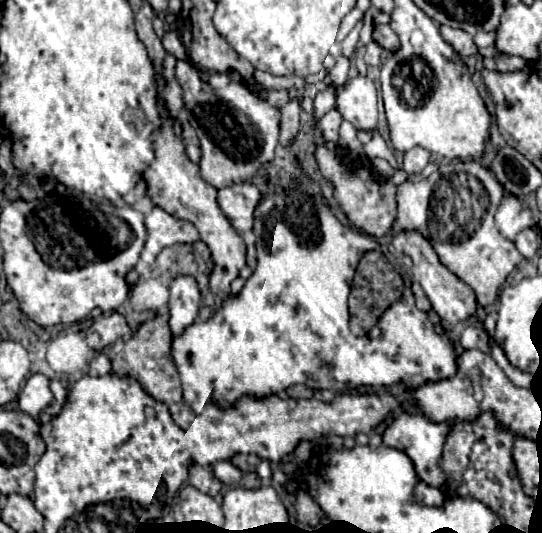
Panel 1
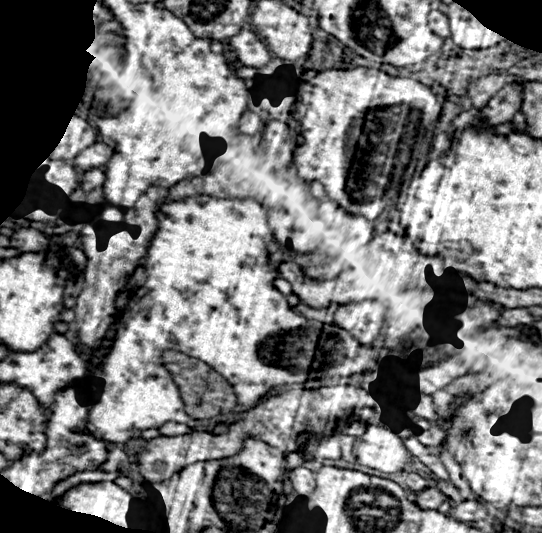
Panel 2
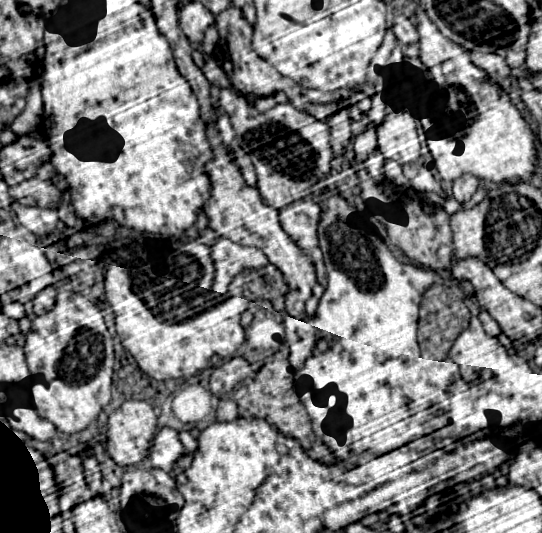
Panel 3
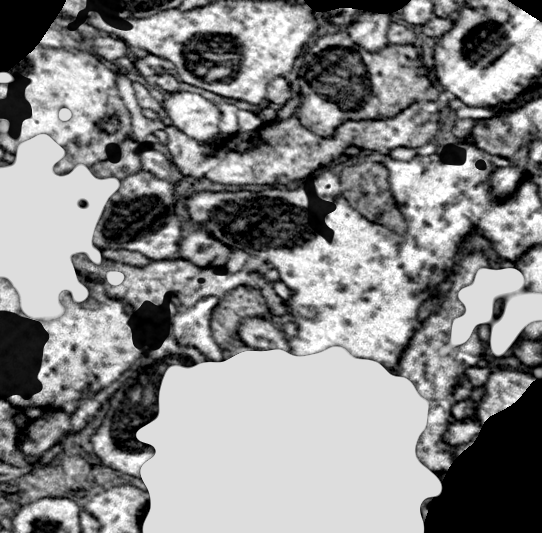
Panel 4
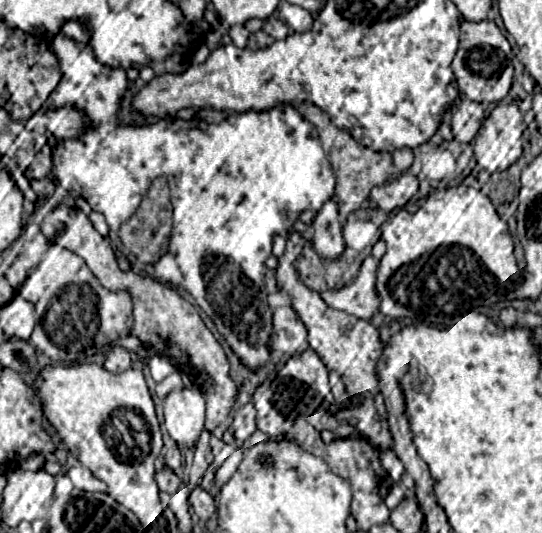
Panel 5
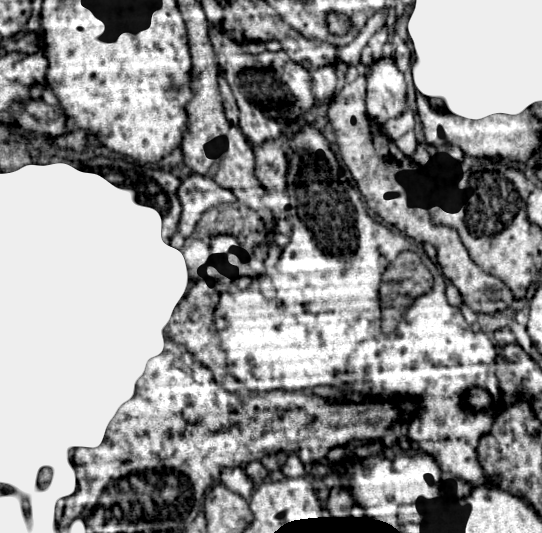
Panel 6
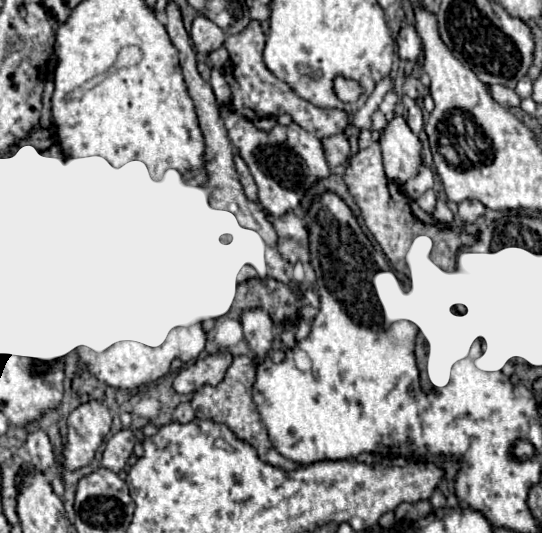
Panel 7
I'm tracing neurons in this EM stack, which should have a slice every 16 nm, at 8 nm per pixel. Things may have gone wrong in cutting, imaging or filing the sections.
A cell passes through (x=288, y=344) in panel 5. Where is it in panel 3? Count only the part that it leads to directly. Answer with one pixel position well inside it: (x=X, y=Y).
(x=299, y=220)

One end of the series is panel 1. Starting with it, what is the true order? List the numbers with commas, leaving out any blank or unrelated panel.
1, 3, 2, 5, 4, 6, 7

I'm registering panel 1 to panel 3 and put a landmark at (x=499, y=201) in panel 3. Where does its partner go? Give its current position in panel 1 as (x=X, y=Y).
(x=449, y=178)

